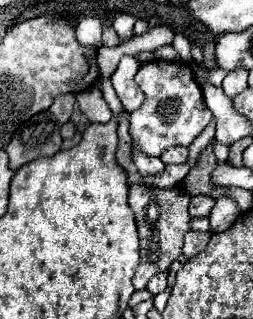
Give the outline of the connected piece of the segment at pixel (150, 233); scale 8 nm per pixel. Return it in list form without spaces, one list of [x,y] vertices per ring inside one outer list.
[[[131,185],[129,187],[129,205],[135,213],[139,239],[141,239],[141,263],[135,271],[133,285],[137,291],[147,287],[147,281],[161,271],[169,271],[169,265],[181,255],[183,237],[191,229],[189,221],[189,195],[183,193],[183,187],[171,189],[157,189],[151,185]]]

